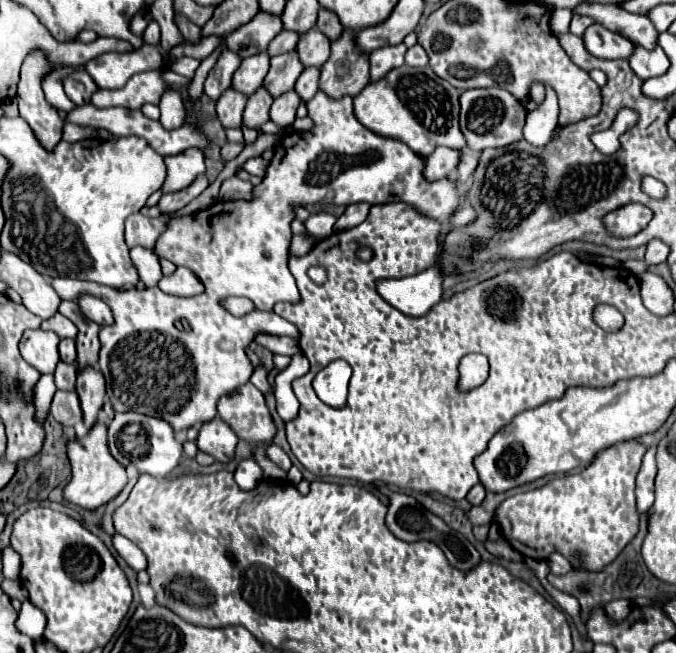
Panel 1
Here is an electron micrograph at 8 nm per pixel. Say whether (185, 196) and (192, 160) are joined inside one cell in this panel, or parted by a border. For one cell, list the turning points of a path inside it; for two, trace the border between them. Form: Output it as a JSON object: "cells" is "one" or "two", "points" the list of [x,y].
{"cells":"two","points":[[162,194],[185,189],[185,187],[188,187],[193,182],[193,179],[195,179],[195,177],[198,177],[200,174],[205,174]]}

